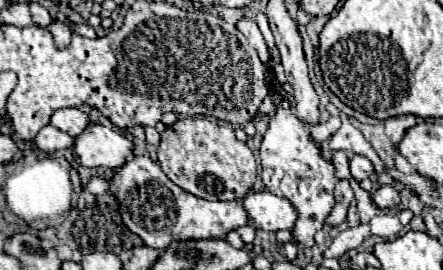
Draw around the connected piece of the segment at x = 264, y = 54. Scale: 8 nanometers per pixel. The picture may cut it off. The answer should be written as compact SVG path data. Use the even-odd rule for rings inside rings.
M242 16L236 26L238 26L238 30L248 38L250 46L256 48L256 52L258 52L262 64L268 66L268 64L270 64L270 60L268 60L268 58L270 58L270 52L268 52L268 46L266 46L266 42L264 42L264 38L262 38L262 32L260 32L258 24L256 24L254 20L250 20L248 16Z

